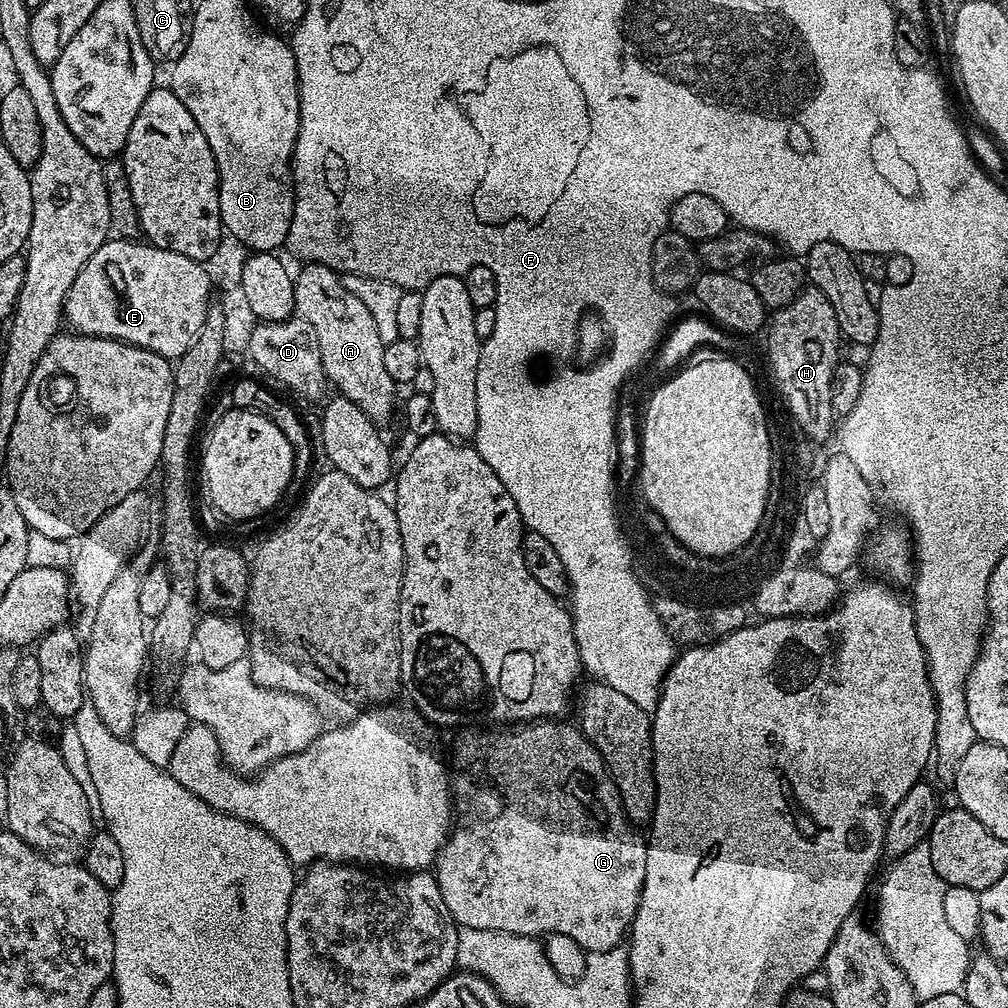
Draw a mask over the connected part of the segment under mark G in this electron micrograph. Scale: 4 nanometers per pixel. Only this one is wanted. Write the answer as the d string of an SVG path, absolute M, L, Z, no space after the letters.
M549 718L524 722L517 728L504 726L499 730L464 730L459 733L461 736L452 744L452 760L450 756L454 823L448 834L448 841L436 856L434 875L438 890L442 890L442 902L446 902L446 910L450 910L452 919L460 928L498 930L506 934L537 938L565 936L574 938L574 942L578 942L578 946L583 948L585 953L601 952L621 947L629 935L634 914L640 909L644 880L648 876L648 845L645 837L636 833L639 831L624 812L614 778L608 773L608 768L596 747L584 737L584 733L575 723L560 723L564 722Z

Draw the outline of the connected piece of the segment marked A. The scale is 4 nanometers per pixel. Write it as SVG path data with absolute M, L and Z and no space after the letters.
M305 263L304 268L294 276L294 302L296 303L295 315L299 319L310 322L314 326L314 334L318 334L318 346L322 350L322 366L327 383L336 387L335 391L344 396L362 414L366 414L378 426L384 426L384 423L392 416L392 411L397 411L398 400L396 404L396 392L398 386L390 378L390 373L386 370L386 361L383 360L384 343L382 338L378 338L378 326L374 323L374 317L370 310L366 310L365 304L350 290L346 290L341 273L335 272L330 266L321 264Z

